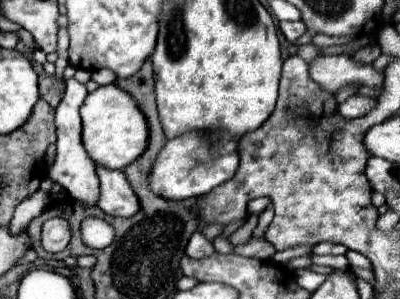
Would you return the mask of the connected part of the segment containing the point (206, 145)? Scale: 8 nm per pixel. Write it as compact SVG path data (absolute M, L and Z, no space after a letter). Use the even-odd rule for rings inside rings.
M188 132L174 140L168 140L154 158L154 168L150 168L150 188L166 200L188 200L202 196L212 188L234 178L238 170L238 152L234 140L210 140L202 132Z

